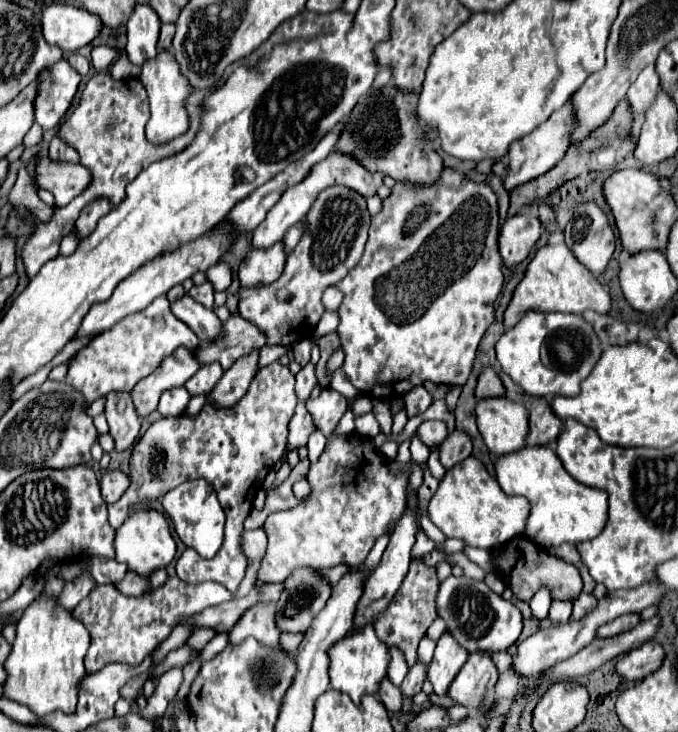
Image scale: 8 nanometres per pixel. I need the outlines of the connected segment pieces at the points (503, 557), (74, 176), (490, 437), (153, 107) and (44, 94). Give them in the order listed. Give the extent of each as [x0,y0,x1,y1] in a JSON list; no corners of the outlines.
[[490,535,582,603],[36,155,90,207],[476,399,528,455],[138,49,188,145],[34,59,80,131]]

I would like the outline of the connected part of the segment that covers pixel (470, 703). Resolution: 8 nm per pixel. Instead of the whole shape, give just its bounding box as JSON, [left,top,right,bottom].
[448,653,498,711]

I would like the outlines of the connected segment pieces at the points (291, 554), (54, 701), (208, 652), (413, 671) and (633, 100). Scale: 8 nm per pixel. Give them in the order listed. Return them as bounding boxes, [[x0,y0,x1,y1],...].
[[258,389,408,583],[4,595,88,715],[202,633,228,663],[400,659,428,697],[626,65,658,113]]

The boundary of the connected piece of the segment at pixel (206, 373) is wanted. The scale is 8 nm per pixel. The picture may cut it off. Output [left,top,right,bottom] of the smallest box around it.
[186,363,224,395]

